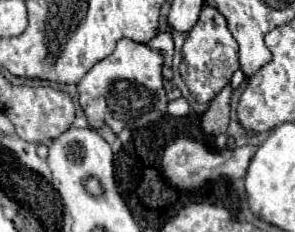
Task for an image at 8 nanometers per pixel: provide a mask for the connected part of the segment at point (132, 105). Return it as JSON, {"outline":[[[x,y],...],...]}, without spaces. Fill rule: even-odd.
{"outline":[[[123,37],[117,41],[115,51],[93,65],[91,71],[77,83],[77,91],[87,125],[93,131],[101,131],[107,125],[119,135],[123,129],[141,129],[157,123],[167,113],[169,105],[163,87],[163,51]]]}

